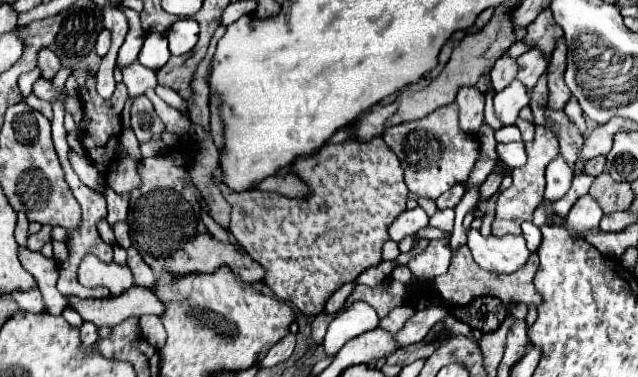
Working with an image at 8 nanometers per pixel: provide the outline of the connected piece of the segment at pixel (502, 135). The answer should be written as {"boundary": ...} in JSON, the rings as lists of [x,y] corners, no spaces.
{"boundary":[[[516,125],[505,126],[494,133],[497,143],[522,141],[521,133]]]}

